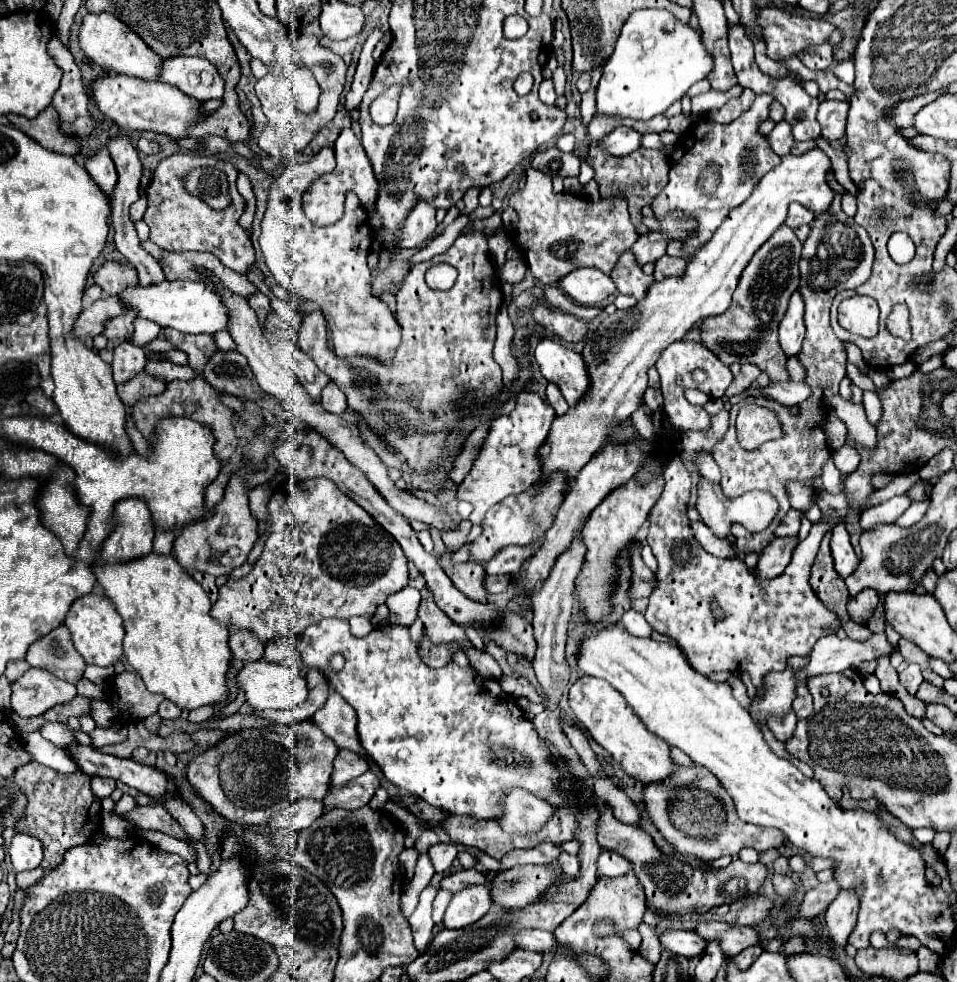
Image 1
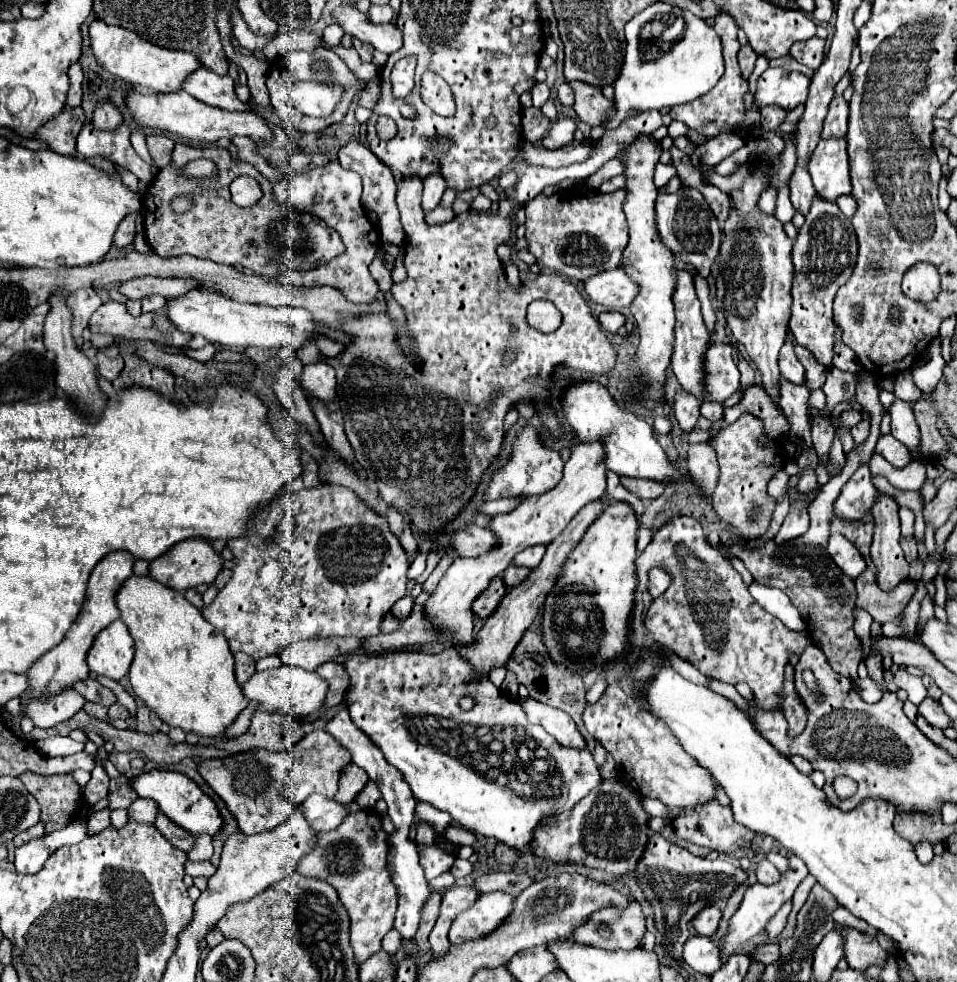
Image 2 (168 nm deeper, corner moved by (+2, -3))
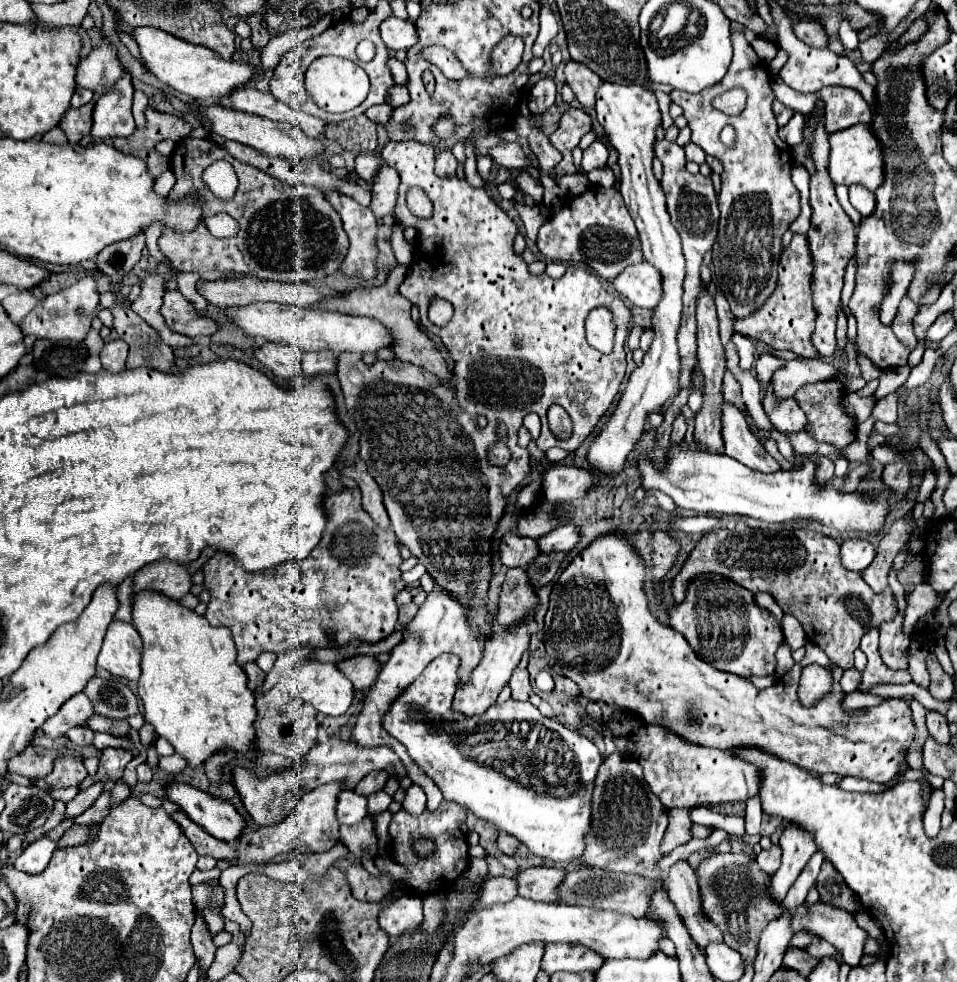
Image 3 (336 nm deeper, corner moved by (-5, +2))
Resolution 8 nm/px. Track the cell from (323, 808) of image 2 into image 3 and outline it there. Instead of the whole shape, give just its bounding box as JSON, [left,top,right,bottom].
[336,790,368,824]

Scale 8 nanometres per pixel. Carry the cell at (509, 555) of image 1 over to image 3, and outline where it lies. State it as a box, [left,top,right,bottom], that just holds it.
[538,524,580,554]

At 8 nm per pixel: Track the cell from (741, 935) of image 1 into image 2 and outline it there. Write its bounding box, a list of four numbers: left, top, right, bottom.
[751,943,779,965]

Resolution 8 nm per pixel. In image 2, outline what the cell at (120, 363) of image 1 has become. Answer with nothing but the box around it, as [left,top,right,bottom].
[97,345,125,381]

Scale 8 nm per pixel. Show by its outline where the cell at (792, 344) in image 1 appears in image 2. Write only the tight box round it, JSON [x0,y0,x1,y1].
[779,341,805,385]

